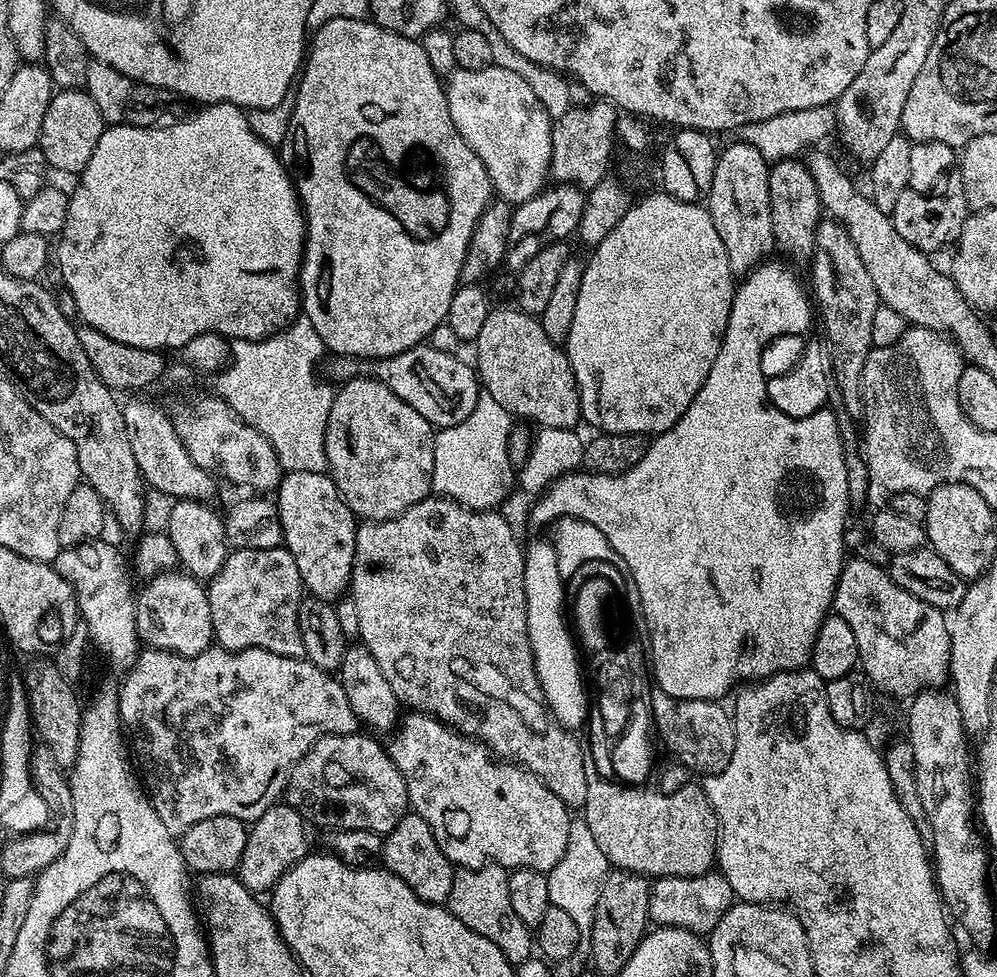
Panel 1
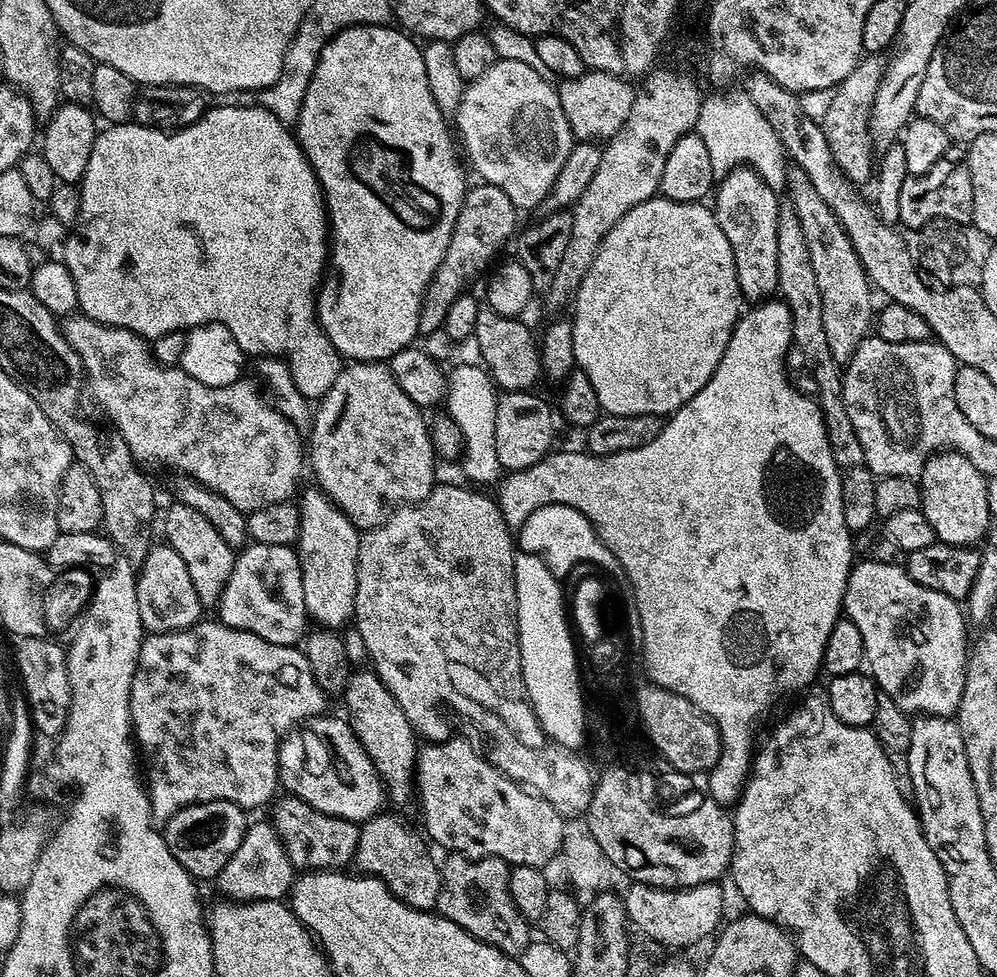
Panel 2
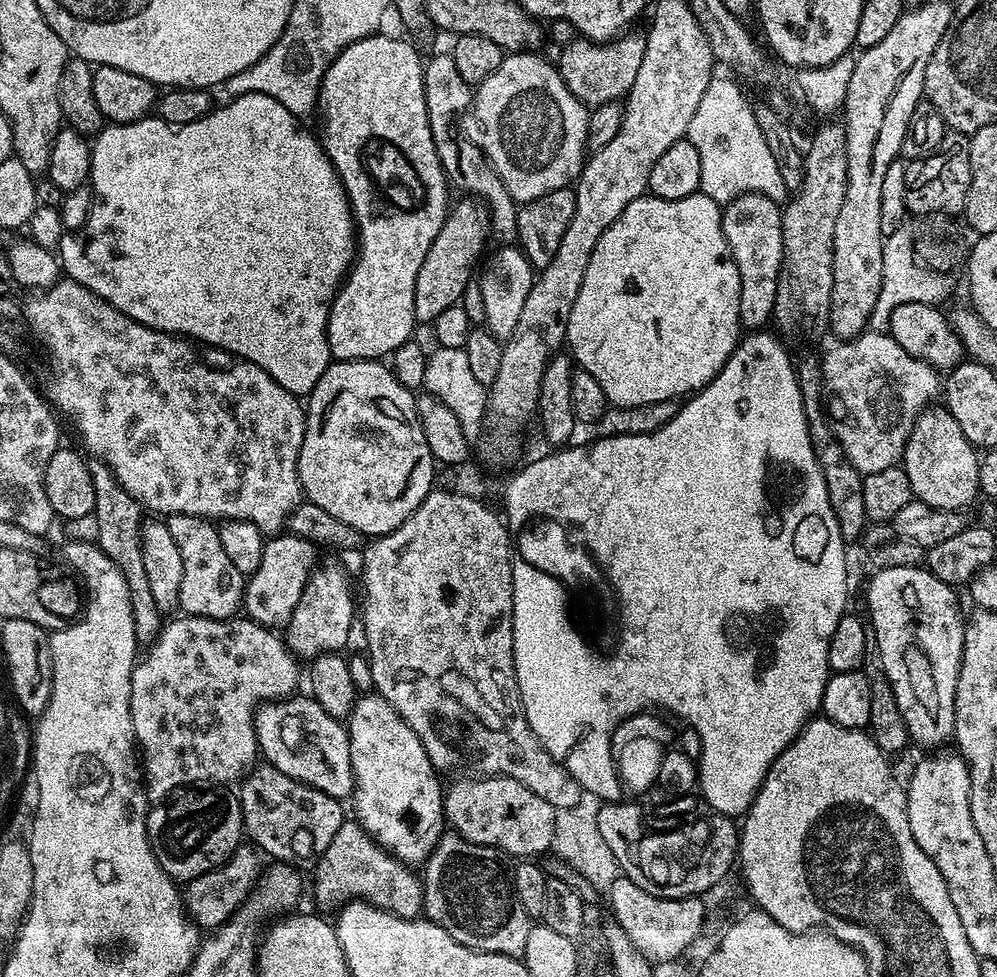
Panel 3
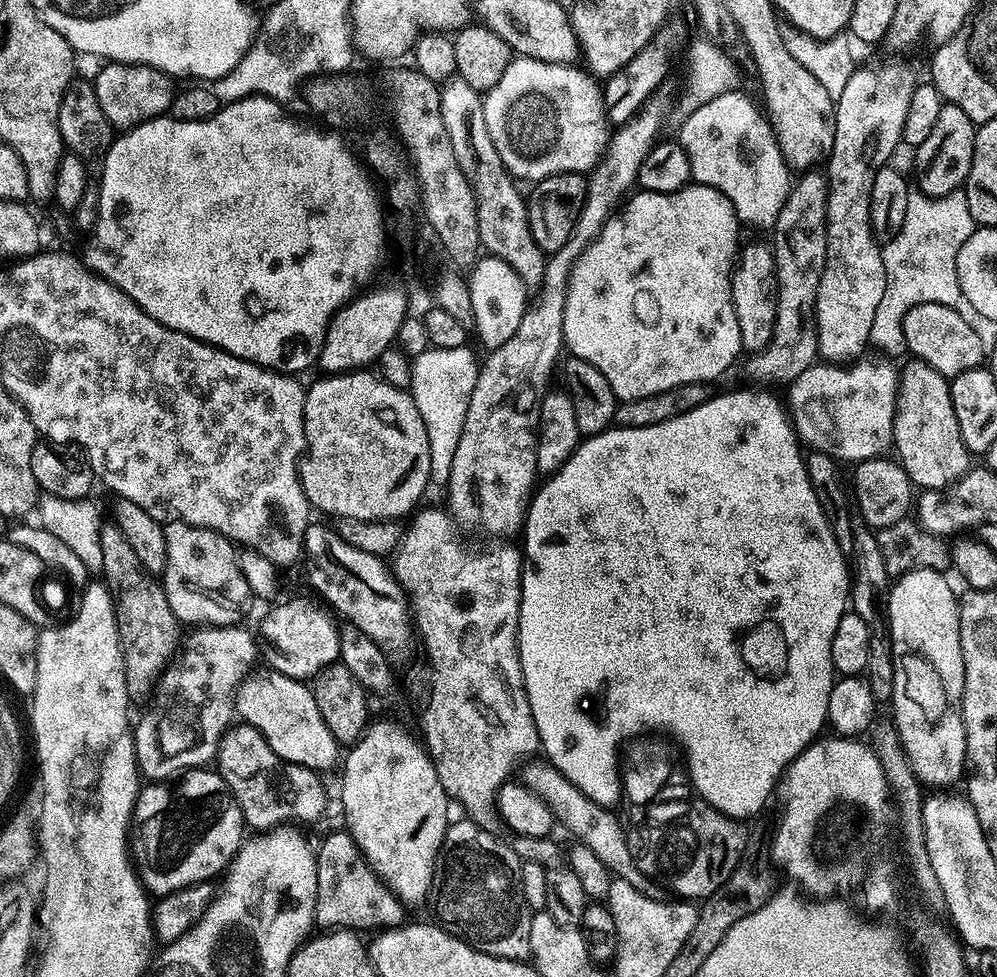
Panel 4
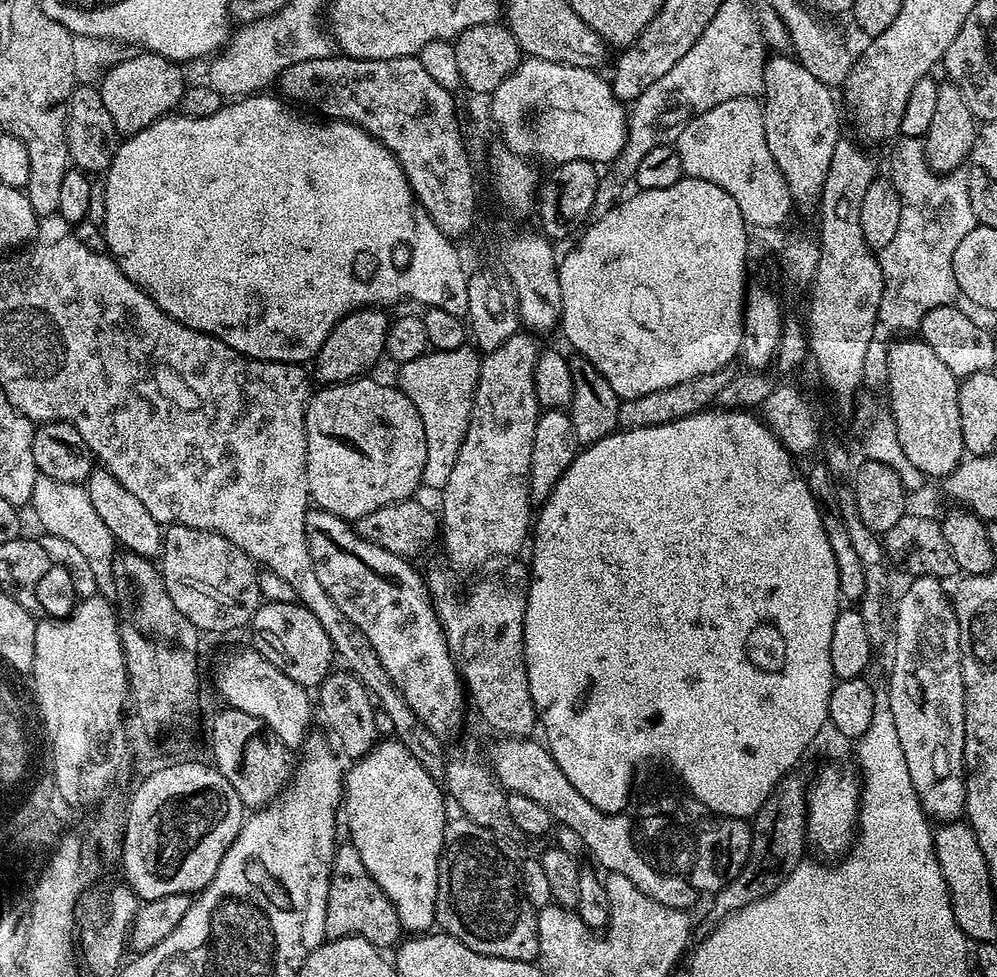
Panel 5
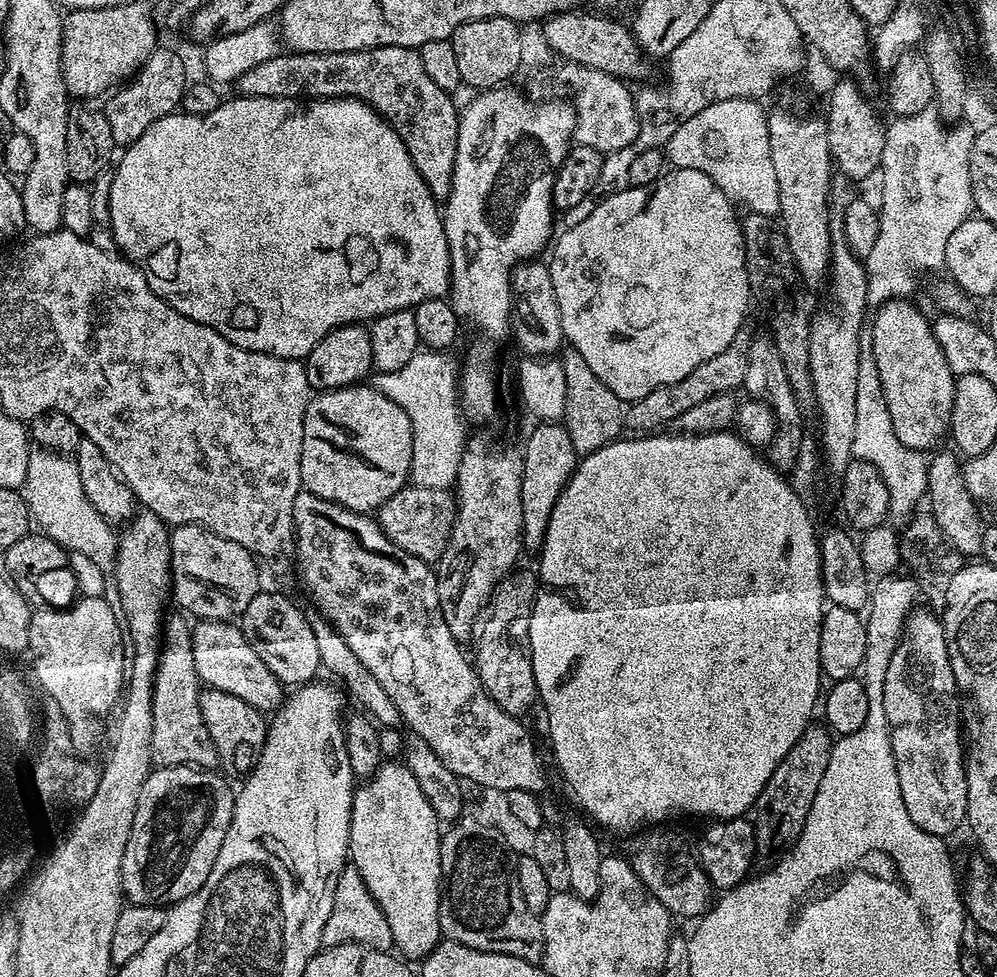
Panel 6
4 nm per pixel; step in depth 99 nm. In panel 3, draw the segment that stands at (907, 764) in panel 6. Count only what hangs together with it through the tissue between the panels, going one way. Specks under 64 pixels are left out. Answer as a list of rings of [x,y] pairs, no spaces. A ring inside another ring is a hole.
[[[898,566],[897,568],[882,568],[871,573],[872,581],[868,584],[868,616],[870,621],[870,632],[874,637],[874,647],[880,652],[882,666],[886,670],[886,678],[894,690],[894,698],[898,702],[898,710],[902,710],[902,718],[908,727],[908,735],[913,741],[916,740],[924,750],[936,750],[953,739],[956,730],[956,691],[958,690],[958,674],[960,673],[960,663],[962,662],[962,650],[964,649],[964,626],[965,617],[960,617],[960,604],[956,601],[956,592],[944,580],[939,580],[932,572],[927,572],[924,566],[907,568]]]

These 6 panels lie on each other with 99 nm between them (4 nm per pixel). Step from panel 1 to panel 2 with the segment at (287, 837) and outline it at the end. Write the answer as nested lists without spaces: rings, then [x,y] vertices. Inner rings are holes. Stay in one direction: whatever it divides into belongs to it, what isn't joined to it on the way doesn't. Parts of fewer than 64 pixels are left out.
[[[260,820],[247,825],[242,846],[230,854],[230,862],[214,877],[214,884],[220,887],[220,896],[237,902],[250,900],[283,901],[291,893],[294,883],[294,867],[284,849],[280,836],[272,822]]]

